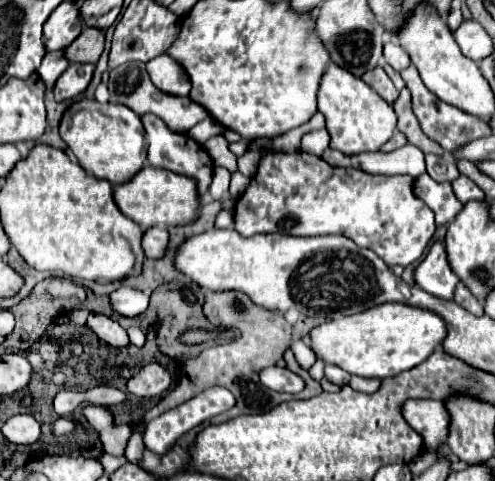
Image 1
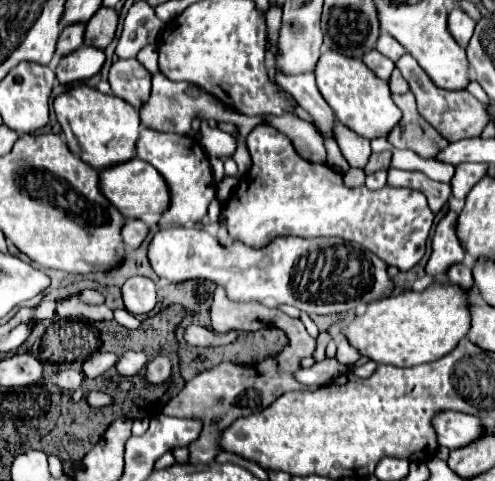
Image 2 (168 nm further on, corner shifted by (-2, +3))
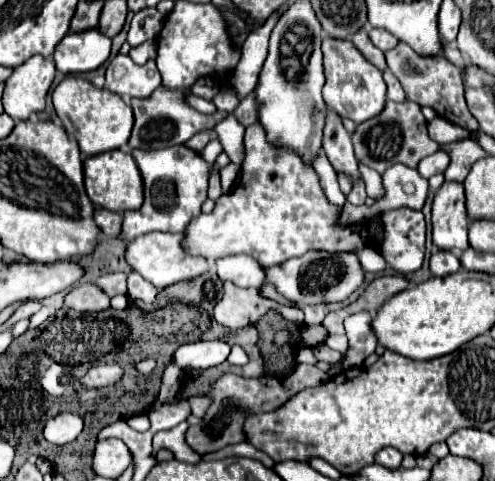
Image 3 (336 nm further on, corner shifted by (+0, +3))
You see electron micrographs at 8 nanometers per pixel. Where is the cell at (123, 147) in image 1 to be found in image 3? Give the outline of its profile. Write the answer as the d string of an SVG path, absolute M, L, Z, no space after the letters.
M68 76L56 86L52 98L54 98L56 114L60 116L66 132L74 134L82 150L82 156L94 156L108 150L126 148L132 132L134 116L132 116L132 108L118 94L106 88L96 88L92 82L82 80L80 76Z

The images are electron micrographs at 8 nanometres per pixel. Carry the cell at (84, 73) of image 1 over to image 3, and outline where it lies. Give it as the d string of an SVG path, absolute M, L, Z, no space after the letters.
M98 28L64 36L54 52L54 64L60 72L90 72L102 66L110 56L112 40Z

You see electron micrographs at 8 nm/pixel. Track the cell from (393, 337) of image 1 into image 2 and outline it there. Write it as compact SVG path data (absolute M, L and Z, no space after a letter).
M442 282L430 284L422 292L404 292L388 296L366 306L364 314L356 314L344 324L344 336L360 356L398 368L410 368L434 362L446 356L470 330L470 294L466 296L458 286Z

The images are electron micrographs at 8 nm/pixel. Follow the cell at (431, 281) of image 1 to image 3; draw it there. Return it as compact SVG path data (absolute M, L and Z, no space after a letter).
M444 182L432 202L434 246L462 252L468 248L468 216L464 186Z

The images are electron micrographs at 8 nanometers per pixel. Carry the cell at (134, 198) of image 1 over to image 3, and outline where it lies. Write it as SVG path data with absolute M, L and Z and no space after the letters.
M104 152L104 156L92 156L92 160L84 160L84 186L86 194L94 206L112 210L112 212L126 212L138 210L144 202L144 188L138 166L130 152Z

